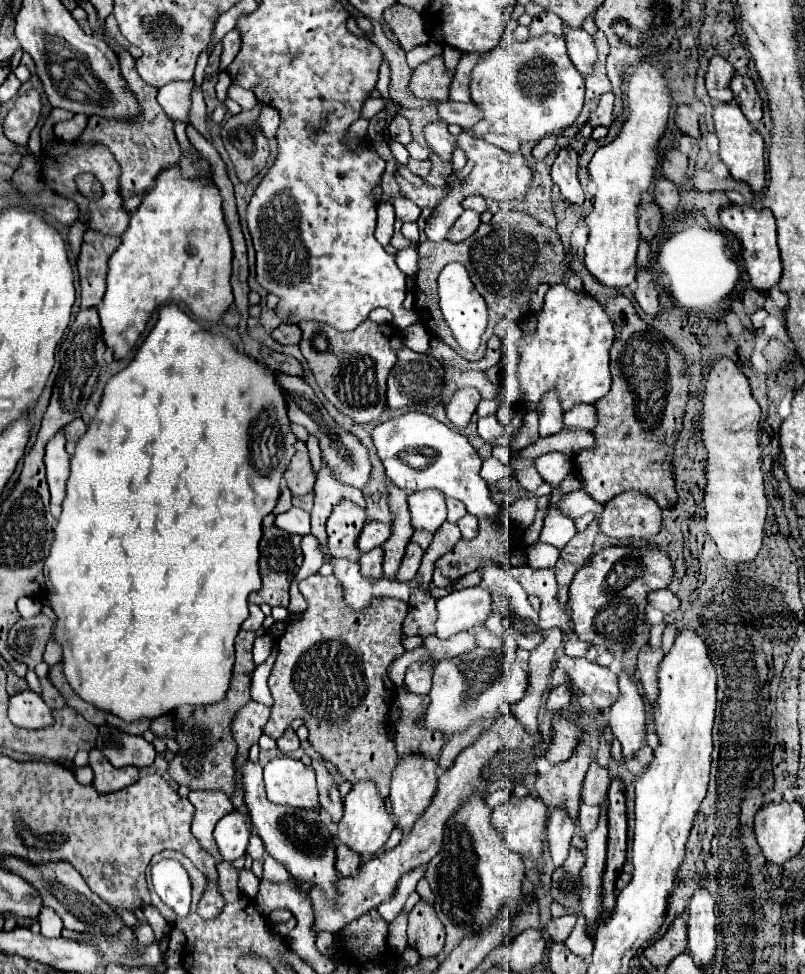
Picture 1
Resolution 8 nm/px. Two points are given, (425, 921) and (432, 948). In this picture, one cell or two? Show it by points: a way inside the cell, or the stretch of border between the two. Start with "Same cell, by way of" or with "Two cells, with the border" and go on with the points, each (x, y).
Same cell, by way of (431, 942)

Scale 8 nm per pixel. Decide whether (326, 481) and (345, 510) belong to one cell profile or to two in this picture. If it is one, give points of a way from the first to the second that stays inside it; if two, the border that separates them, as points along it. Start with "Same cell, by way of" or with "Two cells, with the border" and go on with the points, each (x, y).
Two cells, with the border (328, 548), (326, 525), (327, 518), (331, 515), (332, 509), (341, 500), (351, 500), (365, 510)

